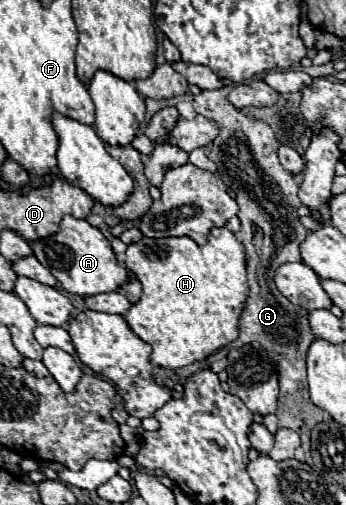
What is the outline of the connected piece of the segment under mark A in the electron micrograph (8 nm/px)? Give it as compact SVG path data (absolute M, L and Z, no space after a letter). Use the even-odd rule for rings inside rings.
M65 216L59 224L57 234L33 240L29 244L33 248L33 256L45 268L49 268L49 272L59 280L59 286L69 294L93 296L101 292L113 292L127 282L127 270L119 266L109 240L99 228L91 226L87 220Z

